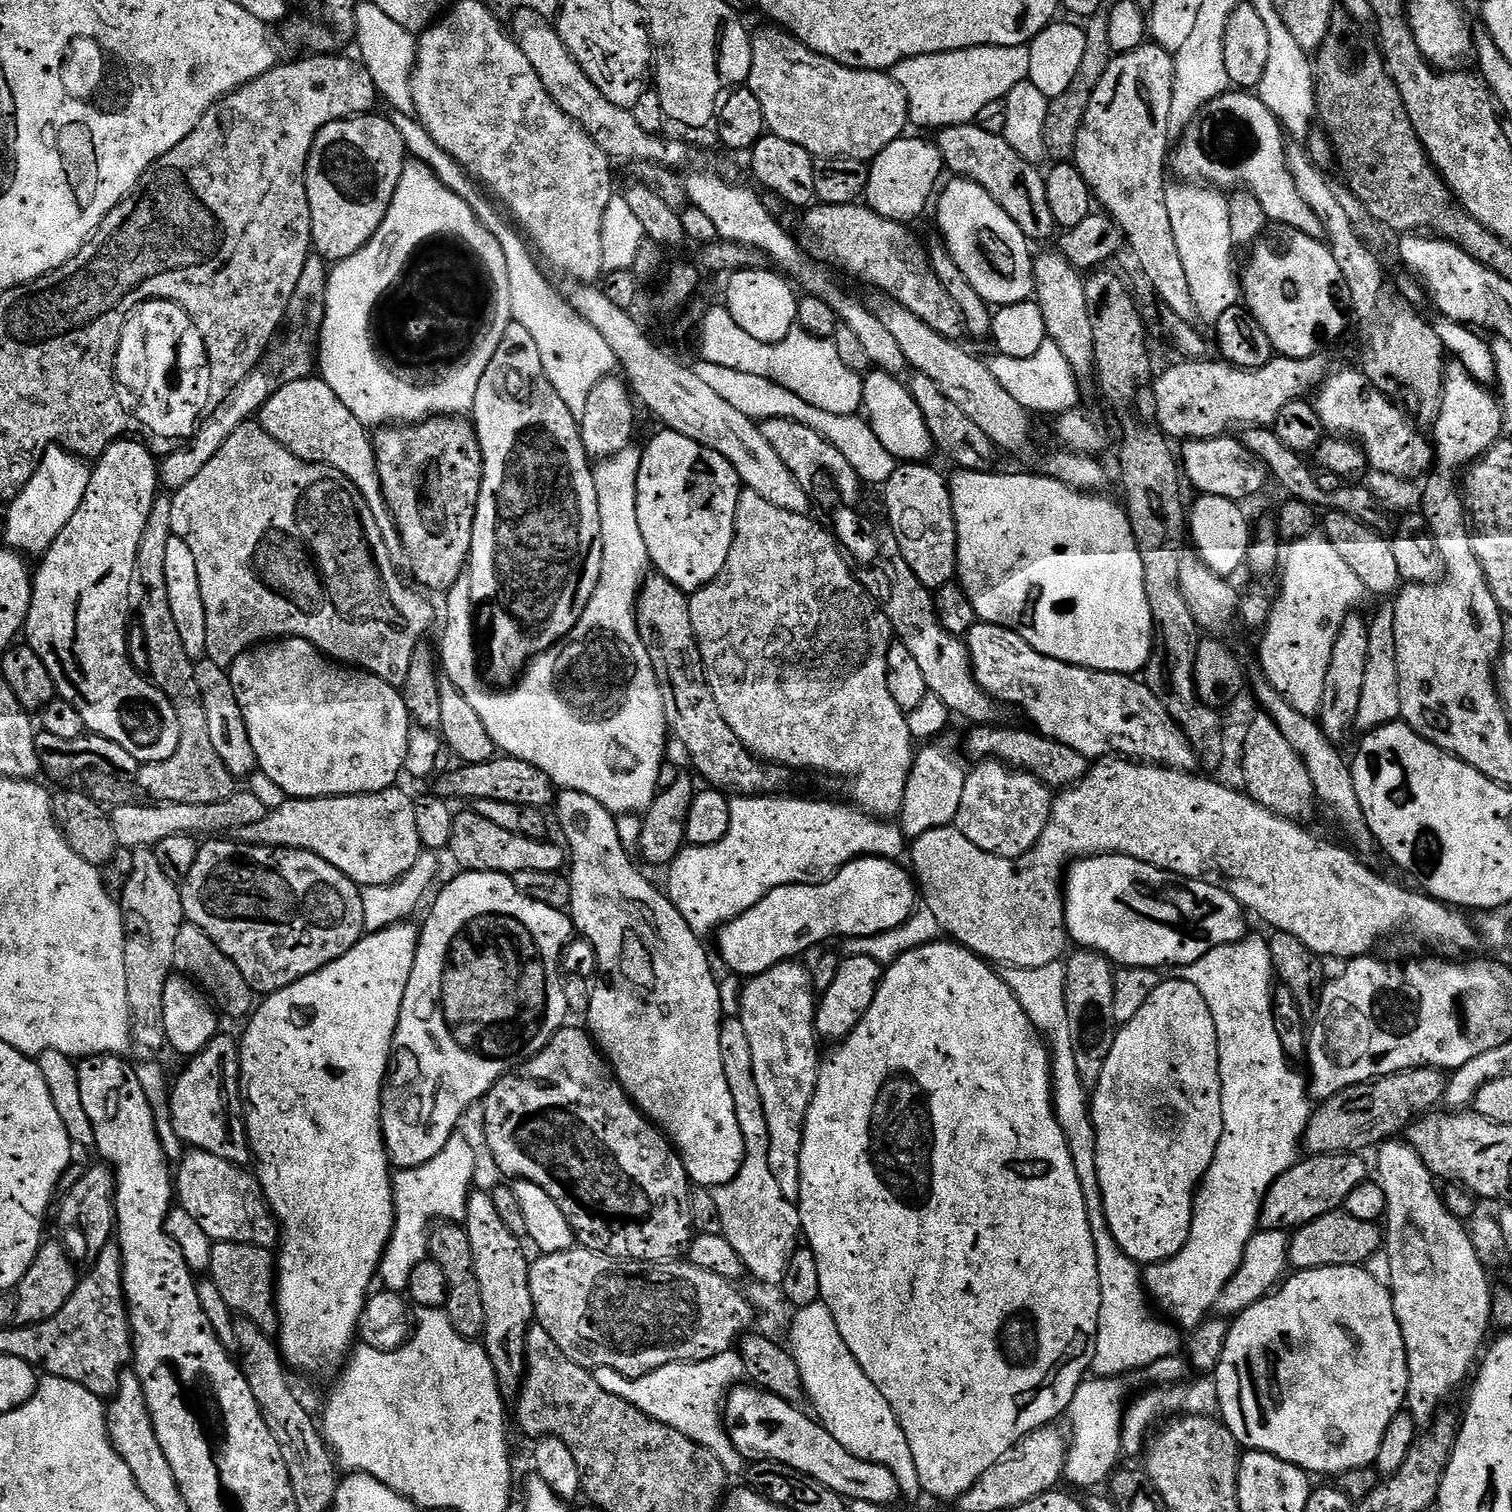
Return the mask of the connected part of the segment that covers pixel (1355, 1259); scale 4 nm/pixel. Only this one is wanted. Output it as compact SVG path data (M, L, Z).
M1343 1210L1322 1214L1322 1218L1314 1218L1306 1226L1295 1229L1288 1242L1288 1262L1293 1269L1305 1272L1326 1266L1362 1266L1374 1253L1381 1251L1386 1236L1379 1223L1362 1222L1362 1218L1354 1218L1354 1214Z

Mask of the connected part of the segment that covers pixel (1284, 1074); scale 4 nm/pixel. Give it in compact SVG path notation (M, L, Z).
M1249 934L1243 940L1218 946L1193 964L1185 964L1179 969L1179 979L1190 982L1206 998L1206 1006L1210 1006L1210 1014L1214 1018L1214 1026L1218 1030L1218 1062L1220 1063L1220 1085L1222 1086L1222 1122L1224 1133L1218 1142L1218 1150L1214 1150L1214 1162L1210 1162L1210 1170L1200 1181L1196 1189L1196 1201L1192 1203L1192 1225L1186 1238L1186 1246L1178 1250L1178 1254L1169 1260L1147 1265L1142 1271L1114 1242L1114 1234L1110 1234L1106 1222L1106 1210L1102 1202L1102 1186L1098 1182L1098 1150L1096 1149L1096 1131L1092 1125L1090 1111L1090 1089L1078 1078L1078 1062L1074 1062L1074 1041L1070 1039L1070 1018L1066 1018L1066 970L1060 960L1050 962L1050 966L1037 968L1004 968L1002 975L1006 986L1014 990L1014 998L1022 1002L1022 1010L1026 1010L1026 1018L1034 1022L1050 1045L1050 1063L1052 1066L1052 1104L1056 1108L1058 1126L1062 1126L1062 1134L1066 1134L1066 1142L1070 1146L1070 1158L1074 1158L1074 1170L1078 1173L1078 1183L1082 1185L1082 1198L1086 1198L1086 1214L1090 1218L1090 1230L1094 1234L1094 1250L1098 1254L1098 1286L1102 1290L1102 1306L1098 1310L1098 1338L1096 1353L1092 1359L1091 1371L1100 1376L1124 1376L1122 1378L1086 1378L1079 1384L1074 1398L1066 1413L1070 1422L1070 1445L1067 1462L1064 1465L1064 1478L1074 1486L1092 1488L1104 1483L1111 1477L1119 1465L1122 1451L1128 1456L1136 1456L1145 1451L1146 1437L1153 1431L1152 1423L1164 1414L1176 1410L1185 1416L1216 1416L1220 1410L1218 1390L1215 1383L1208 1378L1200 1378L1197 1384L1184 1384L1181 1388L1152 1388L1145 1396L1140 1396L1128 1408L1126 1402L1132 1392L1144 1389L1147 1385L1160 1386L1182 1381L1191 1373L1189 1359L1184 1355L1172 1356L1182 1348L1182 1336L1172 1324L1159 1320L1148 1305L1148 1296L1144 1293L1144 1284L1156 1304L1176 1324L1185 1330L1197 1328L1215 1309L1218 1294L1222 1294L1222 1286L1234 1278L1238 1266L1244 1257L1250 1238L1258 1230L1260 1207L1270 1190L1272 1183L1290 1166L1295 1164L1302 1152L1304 1131L1308 1119L1314 1111L1310 1099L1310 1088L1305 1077L1292 1072L1293 1065L1282 1050L1282 1042L1278 1042L1278 1030L1274 1030L1274 1014L1272 1013L1272 990L1274 973L1270 946L1262 935Z

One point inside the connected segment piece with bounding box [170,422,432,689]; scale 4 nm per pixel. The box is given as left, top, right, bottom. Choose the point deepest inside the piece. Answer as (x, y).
(285, 549)

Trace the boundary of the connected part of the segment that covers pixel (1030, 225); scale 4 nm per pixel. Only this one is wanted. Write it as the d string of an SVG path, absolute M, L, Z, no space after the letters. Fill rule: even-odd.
M973 122L939 129L935 133L934 143L942 154L945 169L952 172L953 177L973 180L975 184L982 186L982 190L986 190L986 194L990 194L990 198L994 198L994 202L998 202L998 206L1002 206L1002 210L1006 210L1006 214L1010 214L1010 218L1018 222L1021 237L1048 240L1052 235L1052 239L1057 235L1058 226L1054 222L1053 212L1050 211L1050 201L1046 198L1045 173L1037 165L1026 162L1026 158L1022 158L1022 154L1018 154L1018 150L1014 150L1014 146L1010 146L1010 142L1006 142L1003 135L987 133L980 124Z

